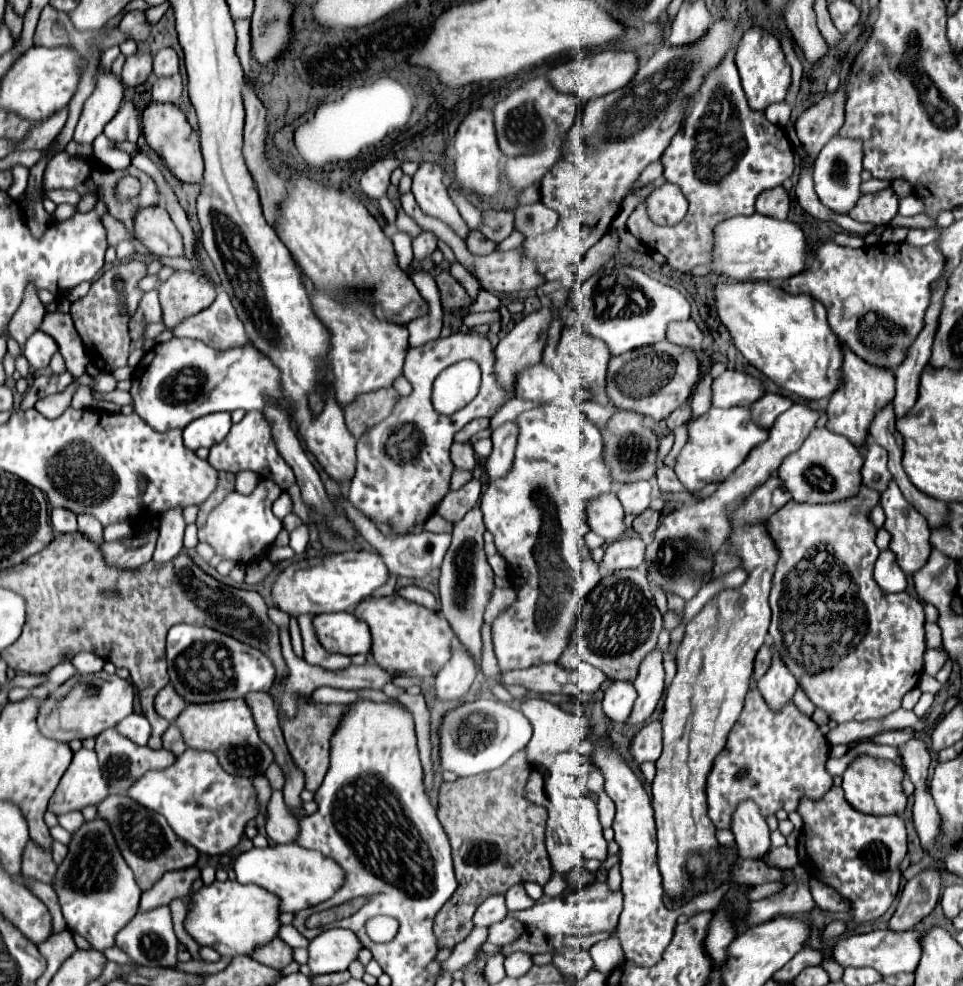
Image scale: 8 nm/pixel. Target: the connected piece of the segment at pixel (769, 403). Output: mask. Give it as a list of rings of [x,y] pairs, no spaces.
[[[765,394],[763,398],[759,398],[751,410],[753,410],[753,420],[759,426],[771,428],[773,422],[777,420],[777,416],[781,416],[785,410],[789,410],[793,406],[793,400],[789,396],[783,394]]]

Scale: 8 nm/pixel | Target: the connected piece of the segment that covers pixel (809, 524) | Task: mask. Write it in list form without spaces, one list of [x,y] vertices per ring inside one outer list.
[[[861,486],[859,496],[849,502],[807,506],[791,500],[767,522],[769,536],[779,552],[771,588],[773,620],[769,636],[773,640],[773,648],[779,652],[783,664],[795,676],[799,688],[809,696],[809,700],[817,708],[825,710],[837,724],[851,720],[883,720],[891,712],[899,710],[903,696],[917,686],[919,668],[923,668],[923,604],[907,592],[885,594],[873,580],[873,564],[879,556],[879,548],[875,546],[877,528],[865,514],[877,502],[879,494]]]

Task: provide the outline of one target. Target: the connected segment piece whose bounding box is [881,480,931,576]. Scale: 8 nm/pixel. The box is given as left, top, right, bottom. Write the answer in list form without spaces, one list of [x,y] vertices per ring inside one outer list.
[[[891,480],[889,488],[883,492],[881,496],[881,506],[885,510],[885,530],[891,534],[891,552],[897,556],[897,564],[899,568],[907,574],[913,576],[915,572],[919,572],[925,564],[927,564],[927,556],[931,554],[931,544],[929,544],[929,526],[927,520],[903,498],[899,486],[895,484],[895,480]]]

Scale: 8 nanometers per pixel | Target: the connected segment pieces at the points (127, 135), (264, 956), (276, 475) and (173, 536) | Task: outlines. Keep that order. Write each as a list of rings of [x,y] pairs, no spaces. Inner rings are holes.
[[[123,100],[121,108],[113,116],[113,120],[107,122],[105,134],[113,142],[125,142],[125,140],[137,142],[137,138],[141,136],[141,122],[139,120],[141,118],[139,118],[137,106],[133,102]]]
[[[275,938],[275,942],[271,942],[271,944],[257,946],[249,956],[255,958],[257,962],[265,964],[265,966],[275,968],[275,970],[281,970],[281,968],[285,968],[289,962],[293,962],[293,958],[291,958],[291,948],[289,948],[283,940],[279,940],[279,938]]]
[[[247,412],[239,424],[233,424],[227,438],[211,448],[207,462],[211,462],[215,470],[227,470],[233,474],[239,470],[257,472],[261,478],[273,480],[283,492],[295,484],[295,472],[279,454],[273,440],[273,424],[263,416],[263,412]]]
[[[173,508],[159,517],[159,534],[153,562],[157,564],[171,562],[183,550],[185,522],[183,522],[181,512],[183,512],[181,508]]]

